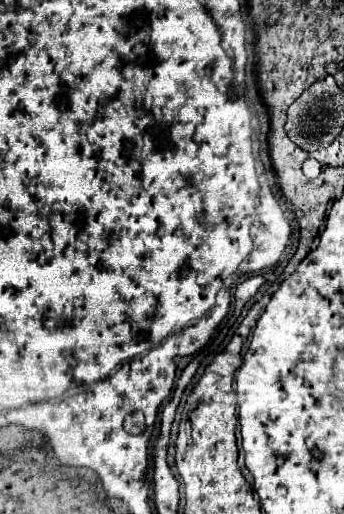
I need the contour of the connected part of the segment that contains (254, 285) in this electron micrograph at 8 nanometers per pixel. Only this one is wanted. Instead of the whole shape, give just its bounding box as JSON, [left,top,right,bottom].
[233,274,265,314]

